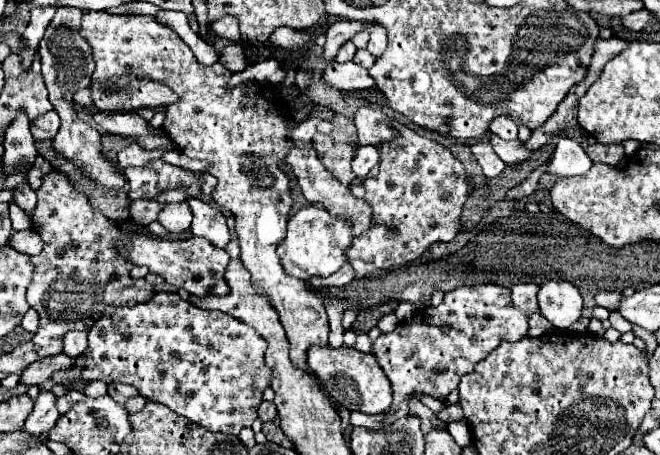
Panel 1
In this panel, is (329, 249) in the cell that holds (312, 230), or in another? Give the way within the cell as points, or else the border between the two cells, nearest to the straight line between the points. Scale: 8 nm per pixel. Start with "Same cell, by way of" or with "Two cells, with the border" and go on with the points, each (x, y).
Same cell, by way of (324, 239)

